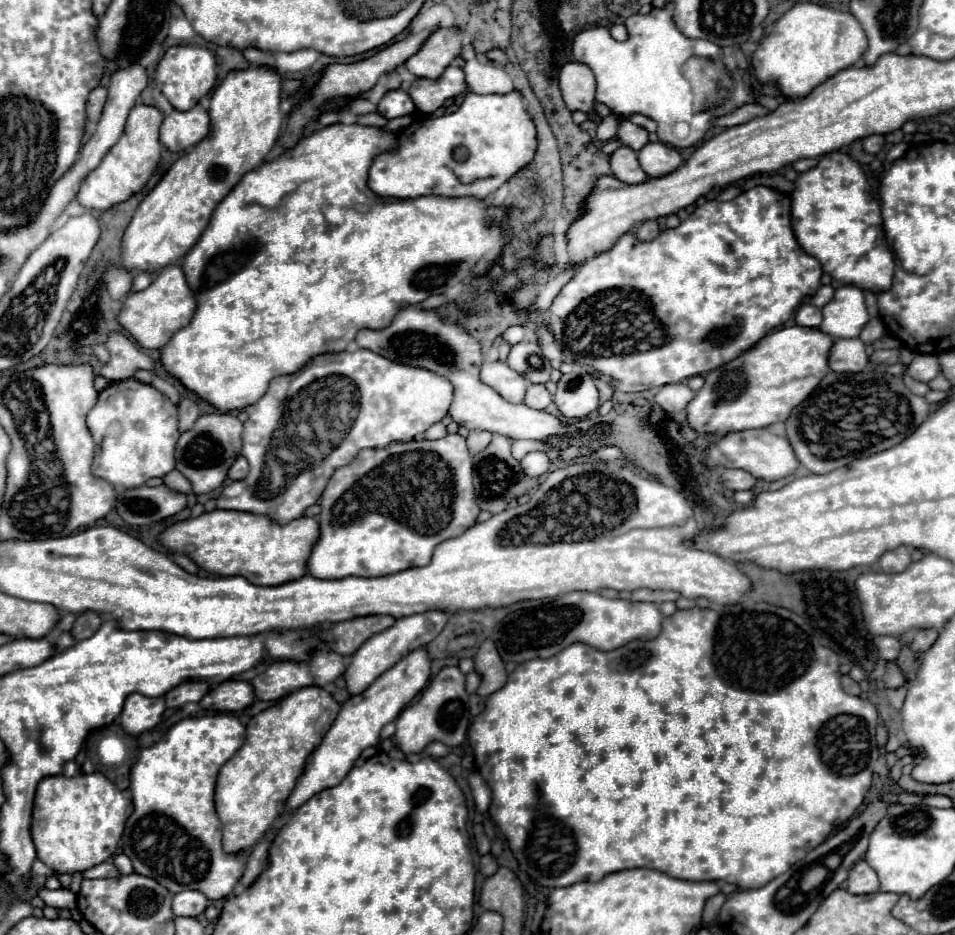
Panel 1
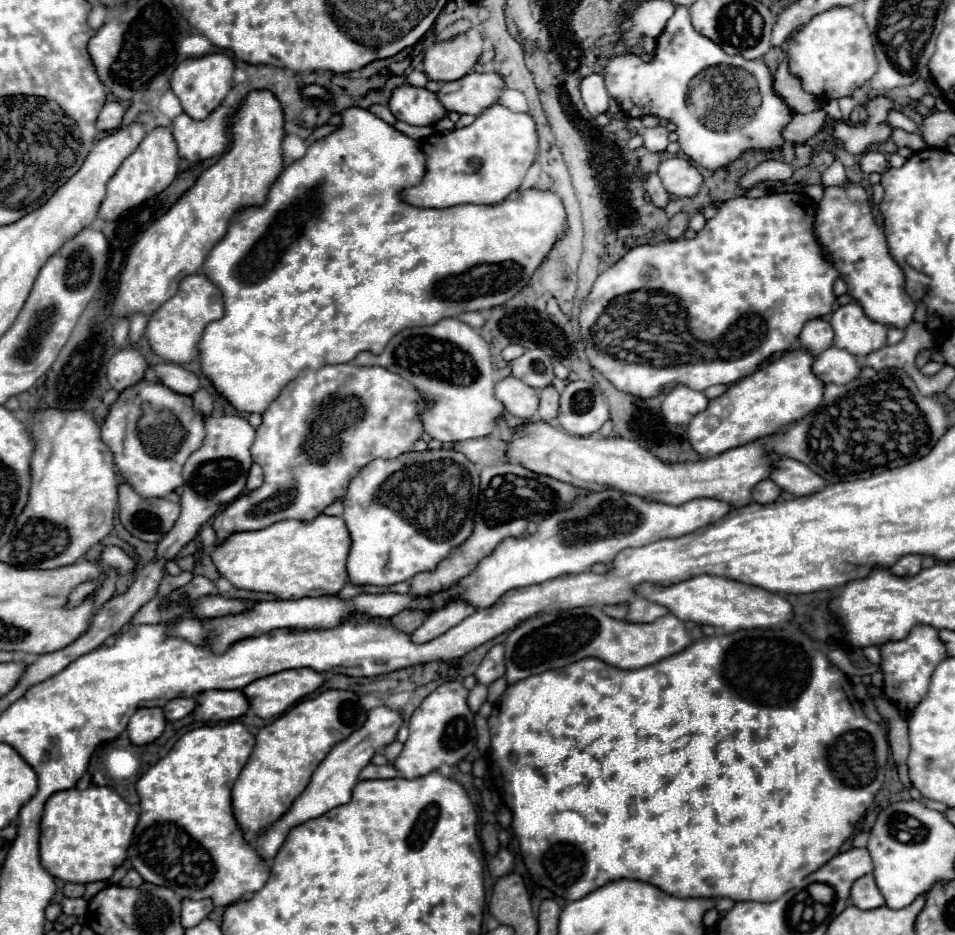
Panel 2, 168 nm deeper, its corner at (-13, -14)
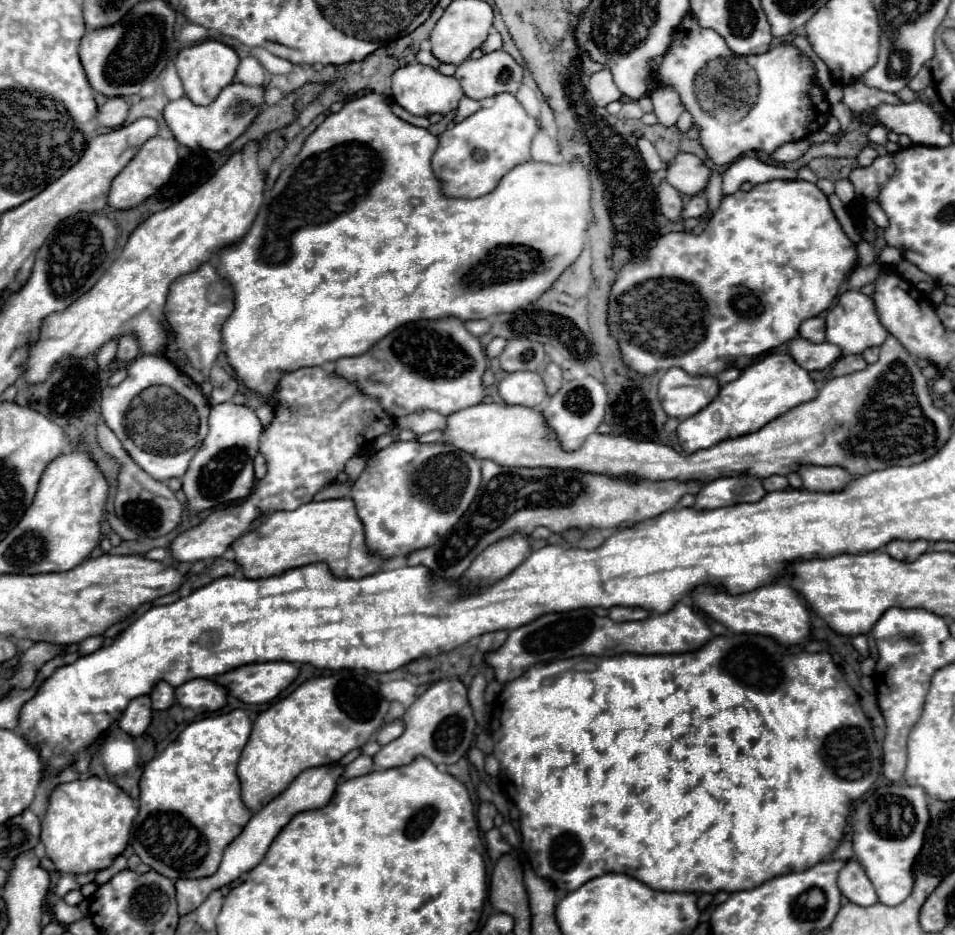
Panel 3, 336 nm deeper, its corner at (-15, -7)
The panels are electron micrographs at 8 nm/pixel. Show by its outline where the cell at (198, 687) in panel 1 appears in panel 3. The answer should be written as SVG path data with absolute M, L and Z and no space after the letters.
M157 681L149 697L153 709L169 709L175 703L175 689L167 681Z

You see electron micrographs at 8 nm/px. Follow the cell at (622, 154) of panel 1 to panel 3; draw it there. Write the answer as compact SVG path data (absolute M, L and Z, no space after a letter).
M667 181L661 183L659 187L659 203L661 203L661 213L669 219L669 221L683 221L681 211L683 211L683 201L677 189L673 189Z

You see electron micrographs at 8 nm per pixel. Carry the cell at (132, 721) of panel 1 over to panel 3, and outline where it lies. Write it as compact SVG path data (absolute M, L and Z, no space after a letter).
M147 695L131 699L119 719L119 727L131 737L143 735L149 723L151 723L151 699Z

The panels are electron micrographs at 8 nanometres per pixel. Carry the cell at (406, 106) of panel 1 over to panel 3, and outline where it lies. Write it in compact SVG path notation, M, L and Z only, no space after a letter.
M409 63L405 67L399 67L391 75L391 81L393 81L391 83L393 101L413 115L423 115L423 117L429 117L433 113L447 115L457 109L457 103L463 97L463 89L453 75L443 75L437 69L429 65L421 65L421 63Z

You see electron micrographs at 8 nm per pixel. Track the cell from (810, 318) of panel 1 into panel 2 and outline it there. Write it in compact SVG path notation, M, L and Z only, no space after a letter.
M823 318L809 320L809 324L805 324L805 328L801 330L799 340L811 354L821 354L833 346L833 328Z

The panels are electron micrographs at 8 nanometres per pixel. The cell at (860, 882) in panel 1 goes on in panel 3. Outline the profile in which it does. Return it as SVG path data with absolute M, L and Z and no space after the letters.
M855 859L847 861L845 867L839 871L837 885L839 885L839 891L855 905L873 905L873 903L877 903L875 889L871 885L871 881L867 879L863 867Z

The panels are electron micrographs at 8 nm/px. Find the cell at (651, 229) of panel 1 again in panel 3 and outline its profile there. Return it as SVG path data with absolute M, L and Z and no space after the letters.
M695 195L683 209L683 219L689 217L701 217L707 211L707 197L705 195Z

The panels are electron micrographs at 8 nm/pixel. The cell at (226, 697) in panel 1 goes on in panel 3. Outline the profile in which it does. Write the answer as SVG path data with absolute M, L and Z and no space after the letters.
M193 679L175 689L175 701L193 711L219 711L227 703L227 691L211 679Z

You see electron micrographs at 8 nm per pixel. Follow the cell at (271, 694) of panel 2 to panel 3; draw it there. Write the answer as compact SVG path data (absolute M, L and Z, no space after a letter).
M287 661L249 663L213 677L227 693L243 703L269 703L297 677L299 669Z

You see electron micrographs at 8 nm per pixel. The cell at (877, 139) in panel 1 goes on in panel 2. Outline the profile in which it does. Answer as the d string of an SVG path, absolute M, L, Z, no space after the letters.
M871 150L871 152L865 152L863 154L863 160L861 160L861 170L871 174L871 172L885 172L885 168L889 168L889 162L887 162L887 156L883 152L877 152L877 150Z

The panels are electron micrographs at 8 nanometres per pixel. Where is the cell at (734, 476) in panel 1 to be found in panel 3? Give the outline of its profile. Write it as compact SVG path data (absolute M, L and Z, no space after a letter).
M771 475L767 479L763 479L763 487L771 493L771 491L785 491L789 487L789 481L787 477L783 475Z

